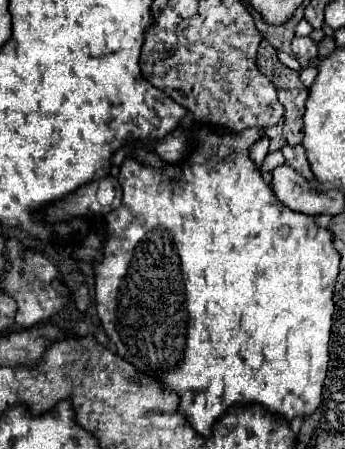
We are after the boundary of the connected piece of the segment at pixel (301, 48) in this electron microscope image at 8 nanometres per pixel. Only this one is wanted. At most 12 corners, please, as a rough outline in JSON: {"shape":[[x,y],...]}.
{"shape":[[310,36],[294,38],[292,52],[298,58],[314,60],[316,44]]}

